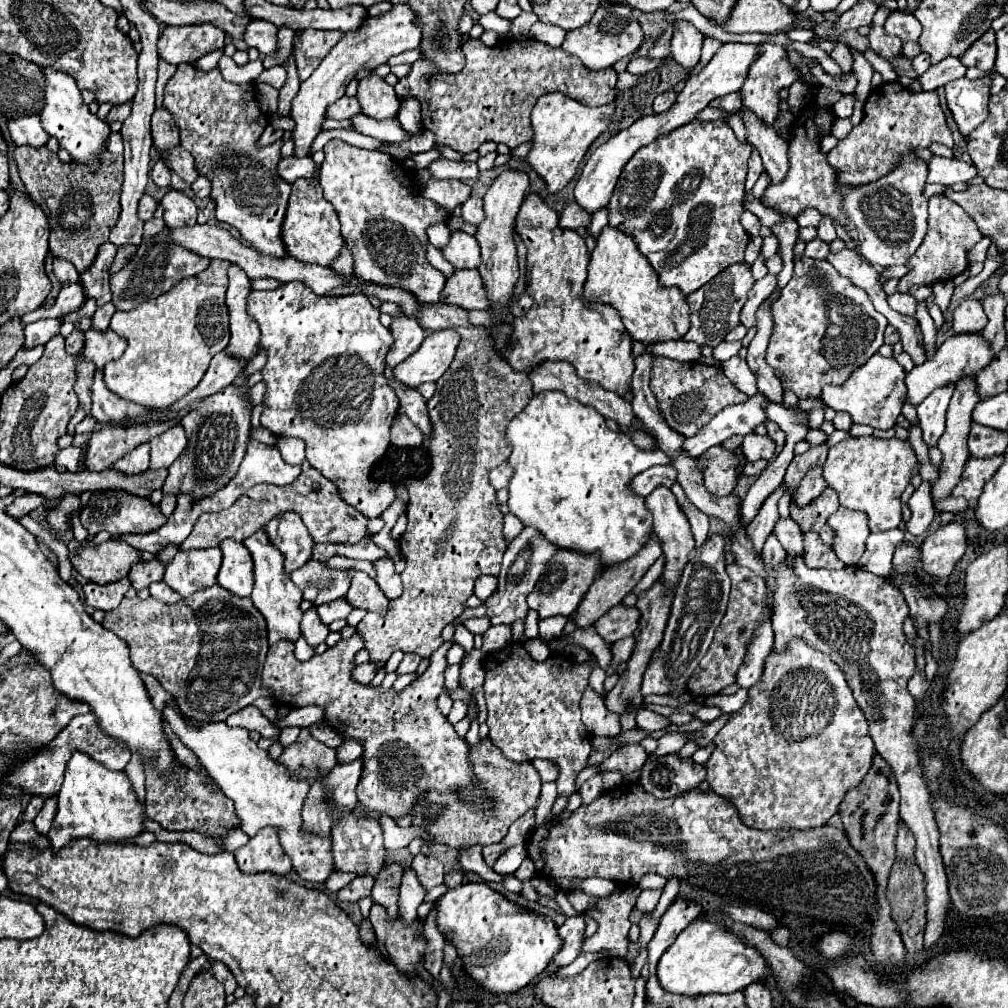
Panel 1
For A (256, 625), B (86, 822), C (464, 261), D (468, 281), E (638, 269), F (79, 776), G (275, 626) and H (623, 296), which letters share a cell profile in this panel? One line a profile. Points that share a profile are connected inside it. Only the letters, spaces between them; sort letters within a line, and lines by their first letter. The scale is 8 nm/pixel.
A
B F
C
D
E H
G

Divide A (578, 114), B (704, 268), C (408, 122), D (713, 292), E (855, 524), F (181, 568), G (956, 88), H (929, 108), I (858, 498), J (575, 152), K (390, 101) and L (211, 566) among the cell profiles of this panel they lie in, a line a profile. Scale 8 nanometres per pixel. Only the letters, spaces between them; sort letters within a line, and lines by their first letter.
A J
B
C
D
E
F L
G
H
I
K

